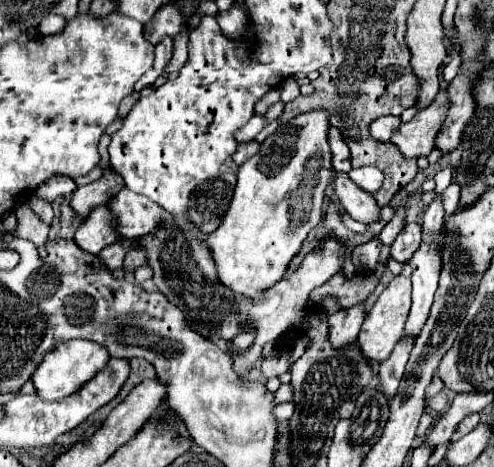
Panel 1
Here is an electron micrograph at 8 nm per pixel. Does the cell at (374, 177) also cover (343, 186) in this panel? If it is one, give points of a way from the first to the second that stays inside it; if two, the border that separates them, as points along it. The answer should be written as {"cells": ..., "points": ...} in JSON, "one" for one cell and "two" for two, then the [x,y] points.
{"cells":"two","points":[[348,173],[348,178],[356,186],[373,195]]}

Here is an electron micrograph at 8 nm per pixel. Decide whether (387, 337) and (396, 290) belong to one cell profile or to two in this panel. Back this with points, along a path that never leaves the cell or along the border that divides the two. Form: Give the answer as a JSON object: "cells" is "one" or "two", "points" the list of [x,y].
{"cells":"one","points":[[392,314]]}

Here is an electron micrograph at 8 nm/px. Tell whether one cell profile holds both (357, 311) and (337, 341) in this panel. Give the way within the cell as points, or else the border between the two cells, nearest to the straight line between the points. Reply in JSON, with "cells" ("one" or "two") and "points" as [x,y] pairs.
{"cells":"one","points":[[347,326]]}

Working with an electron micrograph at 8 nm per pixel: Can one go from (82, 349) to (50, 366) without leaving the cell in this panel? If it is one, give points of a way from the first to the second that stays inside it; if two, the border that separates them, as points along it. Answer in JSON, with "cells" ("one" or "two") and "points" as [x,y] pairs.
{"cells":"one","points":[[66,365]]}

